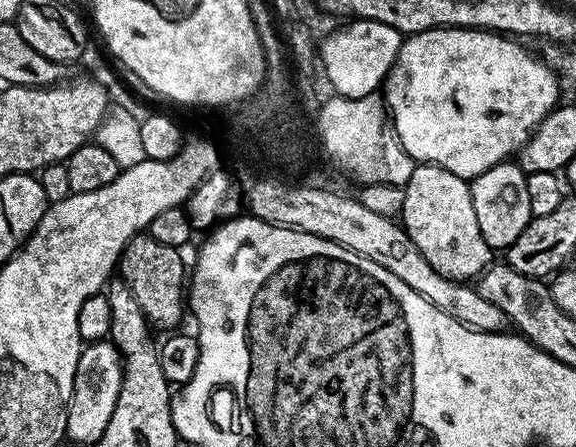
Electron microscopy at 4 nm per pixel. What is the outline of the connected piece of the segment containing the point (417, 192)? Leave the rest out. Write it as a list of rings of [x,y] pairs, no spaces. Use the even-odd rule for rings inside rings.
[[[420,164],[413,169],[408,185],[403,187],[404,218],[402,225],[410,240],[442,276],[467,283],[479,279],[493,265],[494,251],[478,228],[474,216],[472,188],[465,179],[442,166]],[[472,278],[472,279],[468,279]]]

